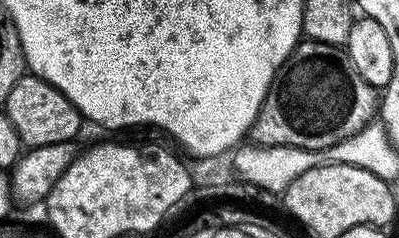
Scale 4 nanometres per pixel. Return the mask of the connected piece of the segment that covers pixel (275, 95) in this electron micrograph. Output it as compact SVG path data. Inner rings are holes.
M306 38L290 51L290 57L274 75L264 102L252 122L248 140L249 143L257 144L259 148L288 146L321 152L324 148L331 148L352 138L352 134L368 127L379 111L379 99L376 89L368 86L368 82L360 78L356 66L352 66L352 58L348 58L345 47Z

